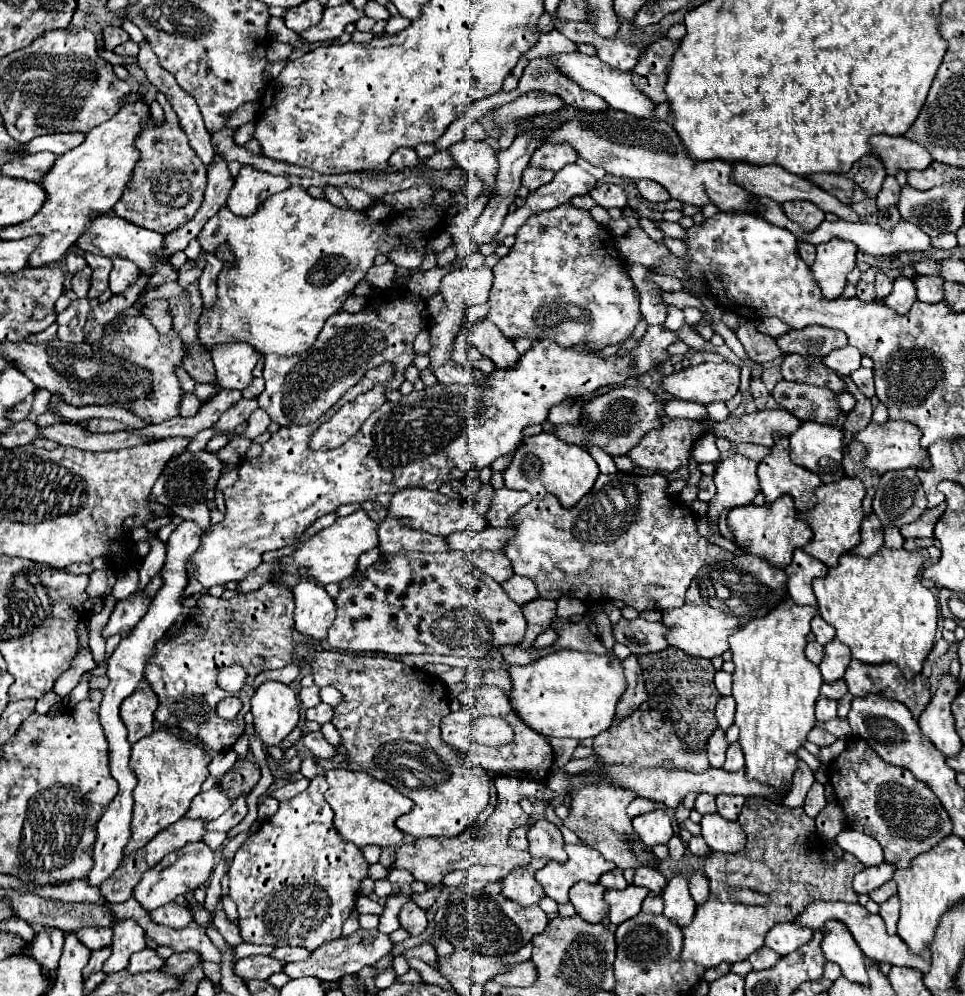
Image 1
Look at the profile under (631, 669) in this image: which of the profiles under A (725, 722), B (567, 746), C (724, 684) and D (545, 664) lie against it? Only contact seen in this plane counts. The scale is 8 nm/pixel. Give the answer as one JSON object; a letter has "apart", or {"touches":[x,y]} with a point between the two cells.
{"A":"apart","B":"apart","C":"apart","D":{"touches":[625,689]}}

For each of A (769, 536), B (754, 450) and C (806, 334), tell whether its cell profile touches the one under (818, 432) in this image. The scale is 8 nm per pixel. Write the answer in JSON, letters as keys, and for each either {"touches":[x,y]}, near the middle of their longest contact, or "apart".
{"A":"apart","B":"apart","C":"apart"}

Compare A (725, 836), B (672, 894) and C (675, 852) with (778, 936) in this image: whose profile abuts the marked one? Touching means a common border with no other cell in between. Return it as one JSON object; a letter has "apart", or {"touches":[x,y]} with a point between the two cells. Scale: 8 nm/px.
{"A":"apart","B":"apart","C":"apart"}

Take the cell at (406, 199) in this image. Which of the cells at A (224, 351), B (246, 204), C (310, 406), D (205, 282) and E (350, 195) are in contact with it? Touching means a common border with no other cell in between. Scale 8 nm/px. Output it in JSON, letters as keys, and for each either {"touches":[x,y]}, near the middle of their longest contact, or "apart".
{"A":{"touches":[238,340]},"B":{"touches":[258,206]},"C":{"touches":[310,348]},"D":{"touches":[216,290]},"E":{"touches":[364,208]}}

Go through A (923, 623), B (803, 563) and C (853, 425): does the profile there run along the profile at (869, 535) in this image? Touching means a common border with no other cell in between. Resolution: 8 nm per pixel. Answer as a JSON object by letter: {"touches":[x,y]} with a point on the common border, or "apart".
{"A":{"touches":[866,558]},"B":"apart","C":"apart"}

